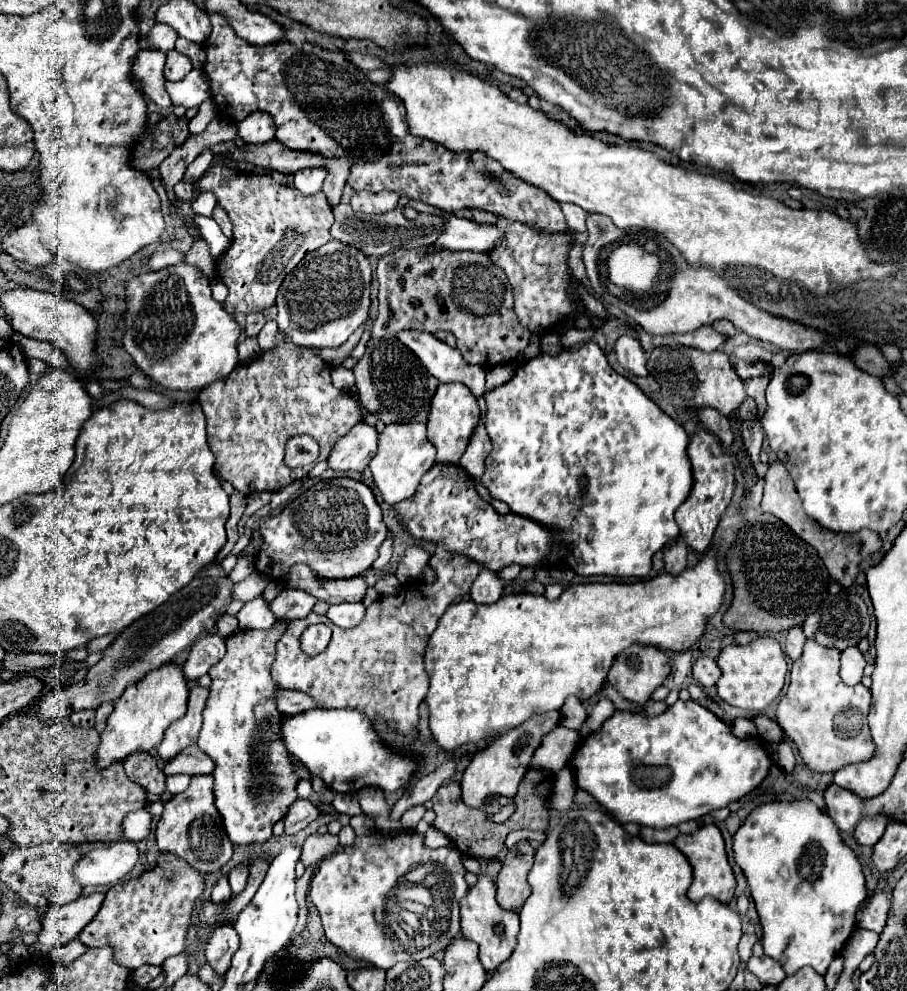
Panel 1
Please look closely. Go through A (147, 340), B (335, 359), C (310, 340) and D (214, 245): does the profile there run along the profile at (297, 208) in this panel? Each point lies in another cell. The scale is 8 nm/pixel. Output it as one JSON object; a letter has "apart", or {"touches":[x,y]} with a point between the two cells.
{"A":{"touches":[227,311]},"B":"apart","C":{"touches":[295,267]},"D":{"touches":[226,250]}}

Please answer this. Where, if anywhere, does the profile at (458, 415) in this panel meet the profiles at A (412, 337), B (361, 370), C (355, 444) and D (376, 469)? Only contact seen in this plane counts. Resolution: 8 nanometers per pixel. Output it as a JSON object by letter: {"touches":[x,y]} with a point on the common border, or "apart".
{"A":{"touches":[463,384]},"B":{"touches":[430,402]},"C":"apart","D":{"touches":[430,441]}}

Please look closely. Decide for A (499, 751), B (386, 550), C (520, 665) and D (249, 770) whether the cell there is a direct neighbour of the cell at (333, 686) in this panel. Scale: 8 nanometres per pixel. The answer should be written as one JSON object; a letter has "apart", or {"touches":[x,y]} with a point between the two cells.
{"A":"apart","B":"apart","C":{"touches":[426,648]},"D":{"touches":[275,657]}}

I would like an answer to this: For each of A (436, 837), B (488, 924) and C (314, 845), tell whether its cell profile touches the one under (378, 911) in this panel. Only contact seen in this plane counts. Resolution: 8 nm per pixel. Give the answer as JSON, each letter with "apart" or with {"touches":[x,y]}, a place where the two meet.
{"A":{"touches":[435,848]},"B":{"touches":[459,910]},"C":{"touches":[328,855]}}

